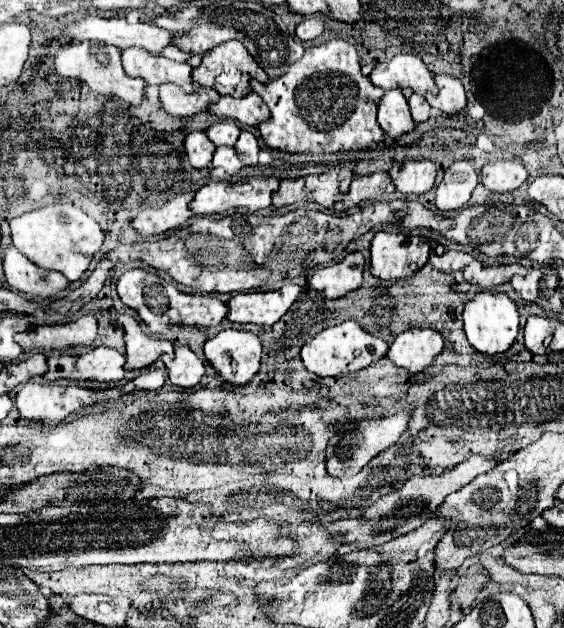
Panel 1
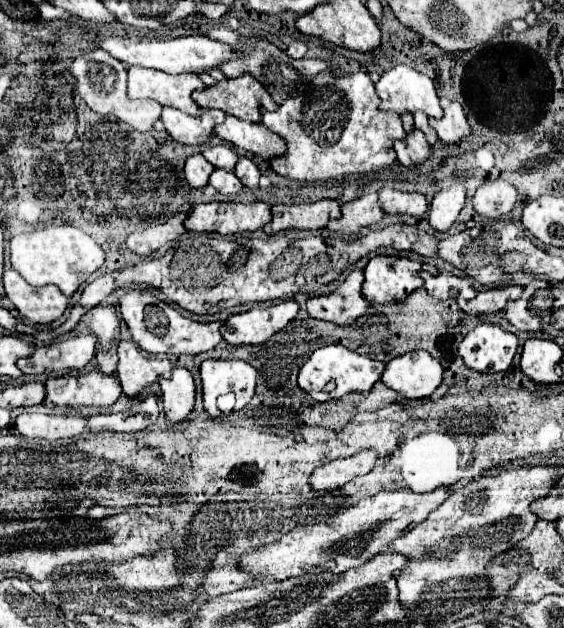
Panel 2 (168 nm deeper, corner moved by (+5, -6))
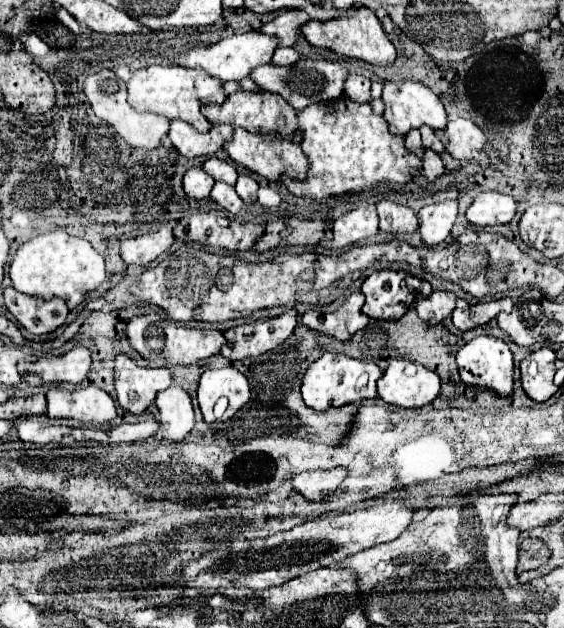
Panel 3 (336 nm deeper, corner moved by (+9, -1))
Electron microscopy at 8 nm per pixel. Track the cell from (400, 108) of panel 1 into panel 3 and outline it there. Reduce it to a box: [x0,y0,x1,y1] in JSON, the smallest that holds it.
[421,149,445,183]

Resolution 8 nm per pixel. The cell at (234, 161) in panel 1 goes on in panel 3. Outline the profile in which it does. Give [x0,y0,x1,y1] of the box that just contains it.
[211,181,243,215]

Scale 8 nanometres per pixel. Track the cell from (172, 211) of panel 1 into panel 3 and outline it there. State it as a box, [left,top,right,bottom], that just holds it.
[121,223,173,265]

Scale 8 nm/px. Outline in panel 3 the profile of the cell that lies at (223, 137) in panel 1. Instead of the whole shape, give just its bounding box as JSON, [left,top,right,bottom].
[203,157,237,187]

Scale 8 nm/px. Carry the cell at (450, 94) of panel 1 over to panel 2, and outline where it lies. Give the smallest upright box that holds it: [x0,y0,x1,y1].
[429,98,471,144]

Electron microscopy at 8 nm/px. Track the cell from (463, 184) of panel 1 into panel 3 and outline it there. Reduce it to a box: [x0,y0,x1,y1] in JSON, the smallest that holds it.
[419,201,457,247]

